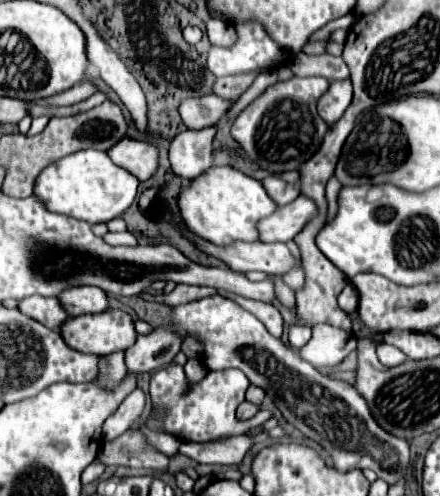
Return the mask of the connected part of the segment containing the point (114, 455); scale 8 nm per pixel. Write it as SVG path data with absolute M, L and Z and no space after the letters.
M126 430L112 442L104 442L104 448L98 456L102 464L130 466L130 468L150 468L150 470L165 470L169 457L158 452L148 444L146 436L140 430Z

